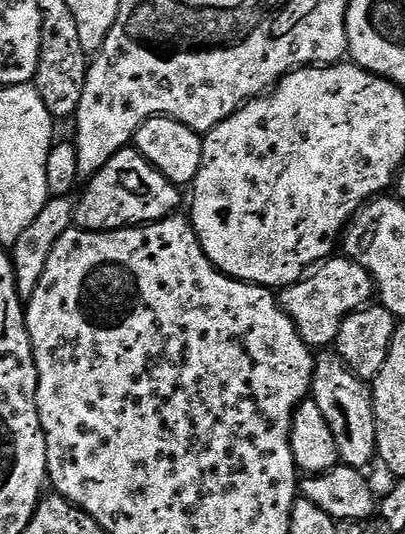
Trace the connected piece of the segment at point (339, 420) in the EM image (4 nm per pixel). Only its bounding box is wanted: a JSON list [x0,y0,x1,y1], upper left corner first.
[312,351,378,470]

